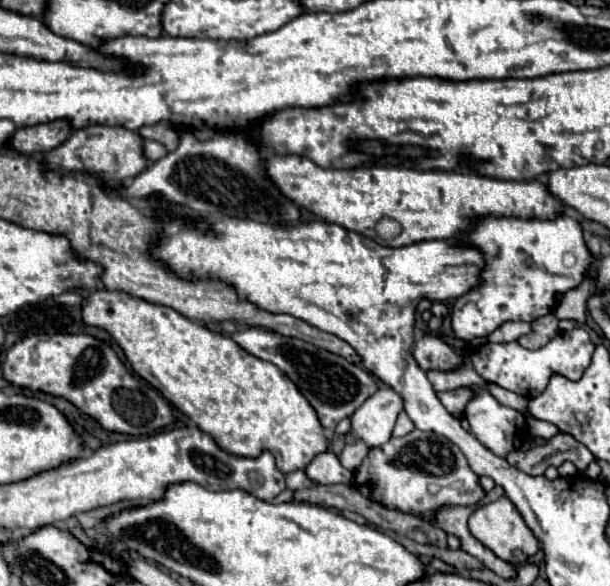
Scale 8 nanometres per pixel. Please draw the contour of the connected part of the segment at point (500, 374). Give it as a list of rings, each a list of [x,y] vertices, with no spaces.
[[[574,328],[572,332],[558,334],[540,350],[522,348],[518,342],[508,344],[492,344],[486,342],[476,348],[470,358],[474,370],[488,382],[494,382],[506,390],[512,390],[524,398],[536,398],[550,382],[550,374],[562,374],[570,380],[582,378],[586,366],[590,366],[590,358],[594,354],[594,342],[584,328]]]

